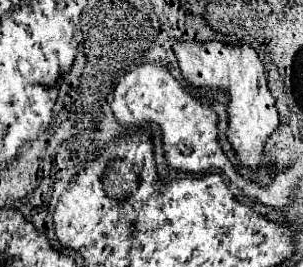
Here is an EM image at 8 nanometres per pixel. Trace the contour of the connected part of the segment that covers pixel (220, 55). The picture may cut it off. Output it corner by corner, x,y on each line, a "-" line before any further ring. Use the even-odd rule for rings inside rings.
175,43
175,55
181,69
181,77
195,89
221,89
229,95
227,105
227,141
231,143
239,163
251,171
259,171
265,165
265,143
279,125
275,99
267,89
265,65
249,45
223,45
209,43

